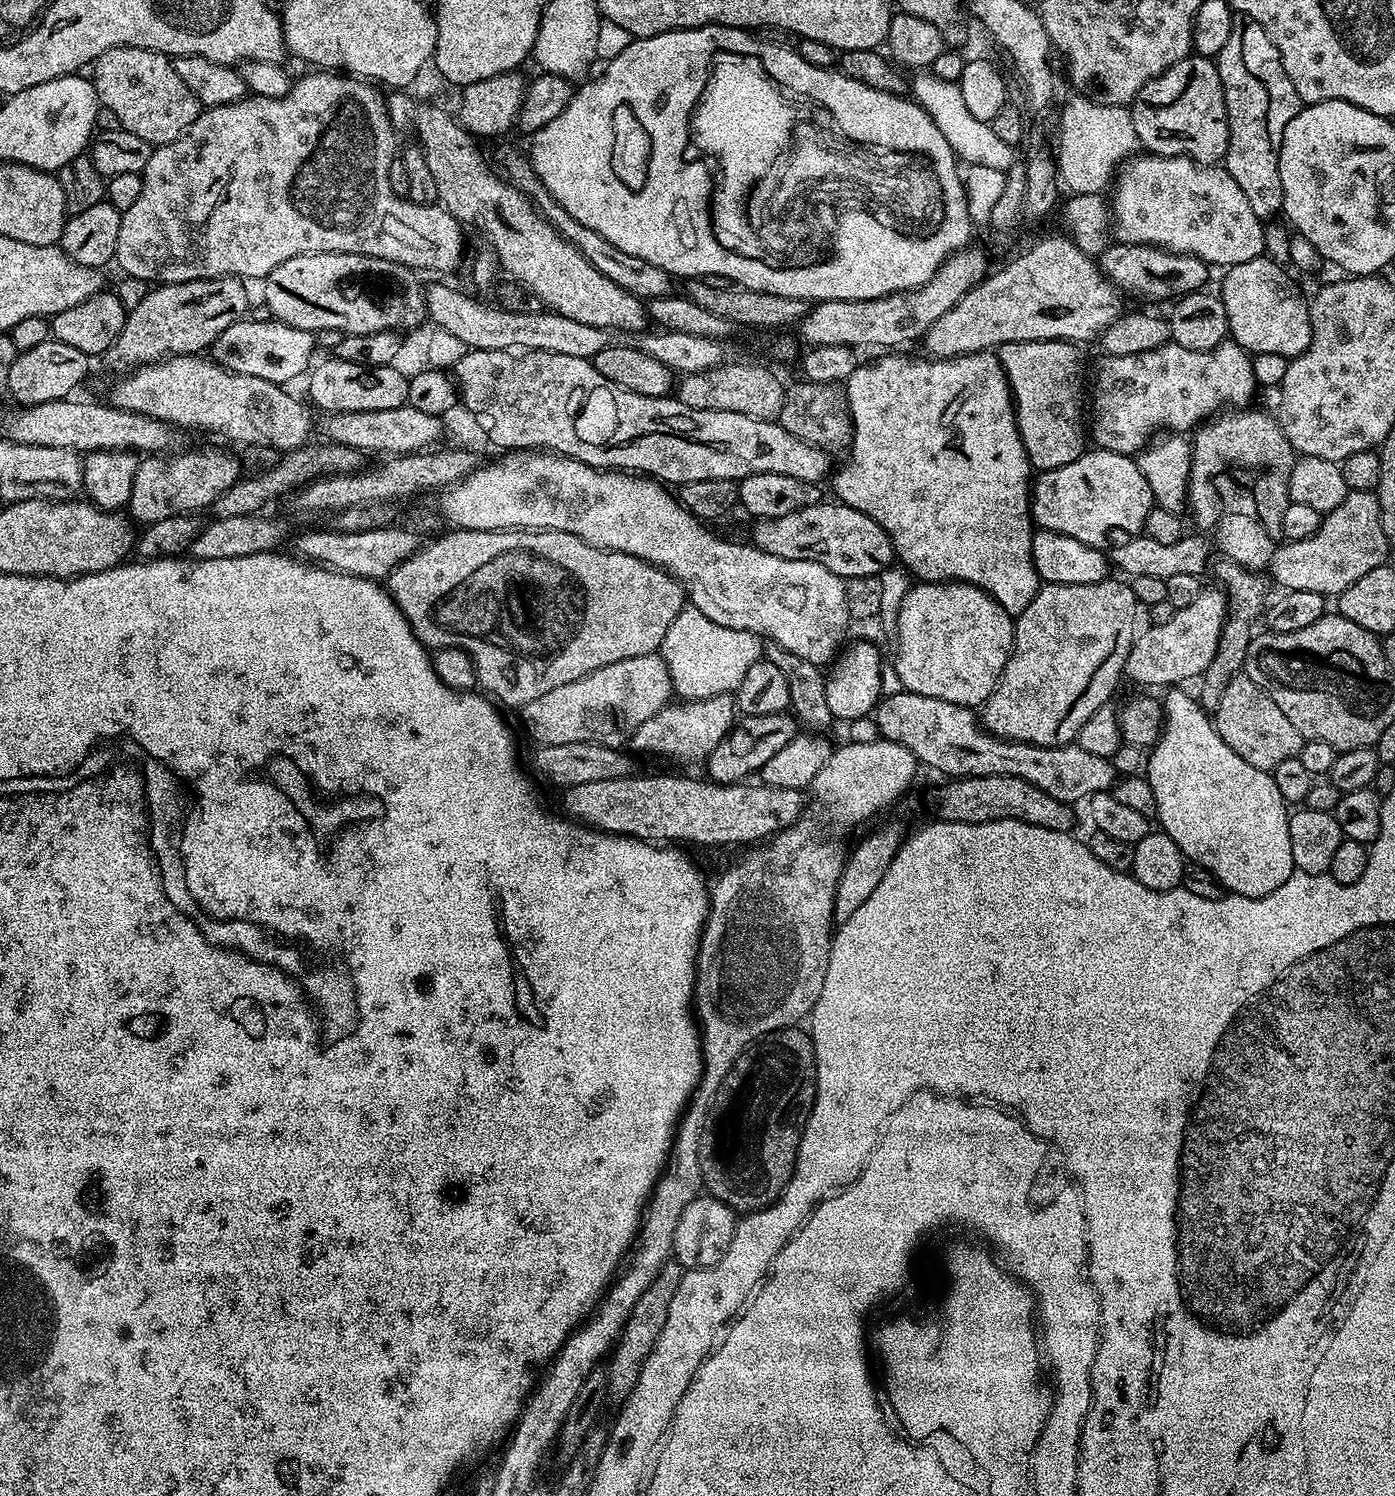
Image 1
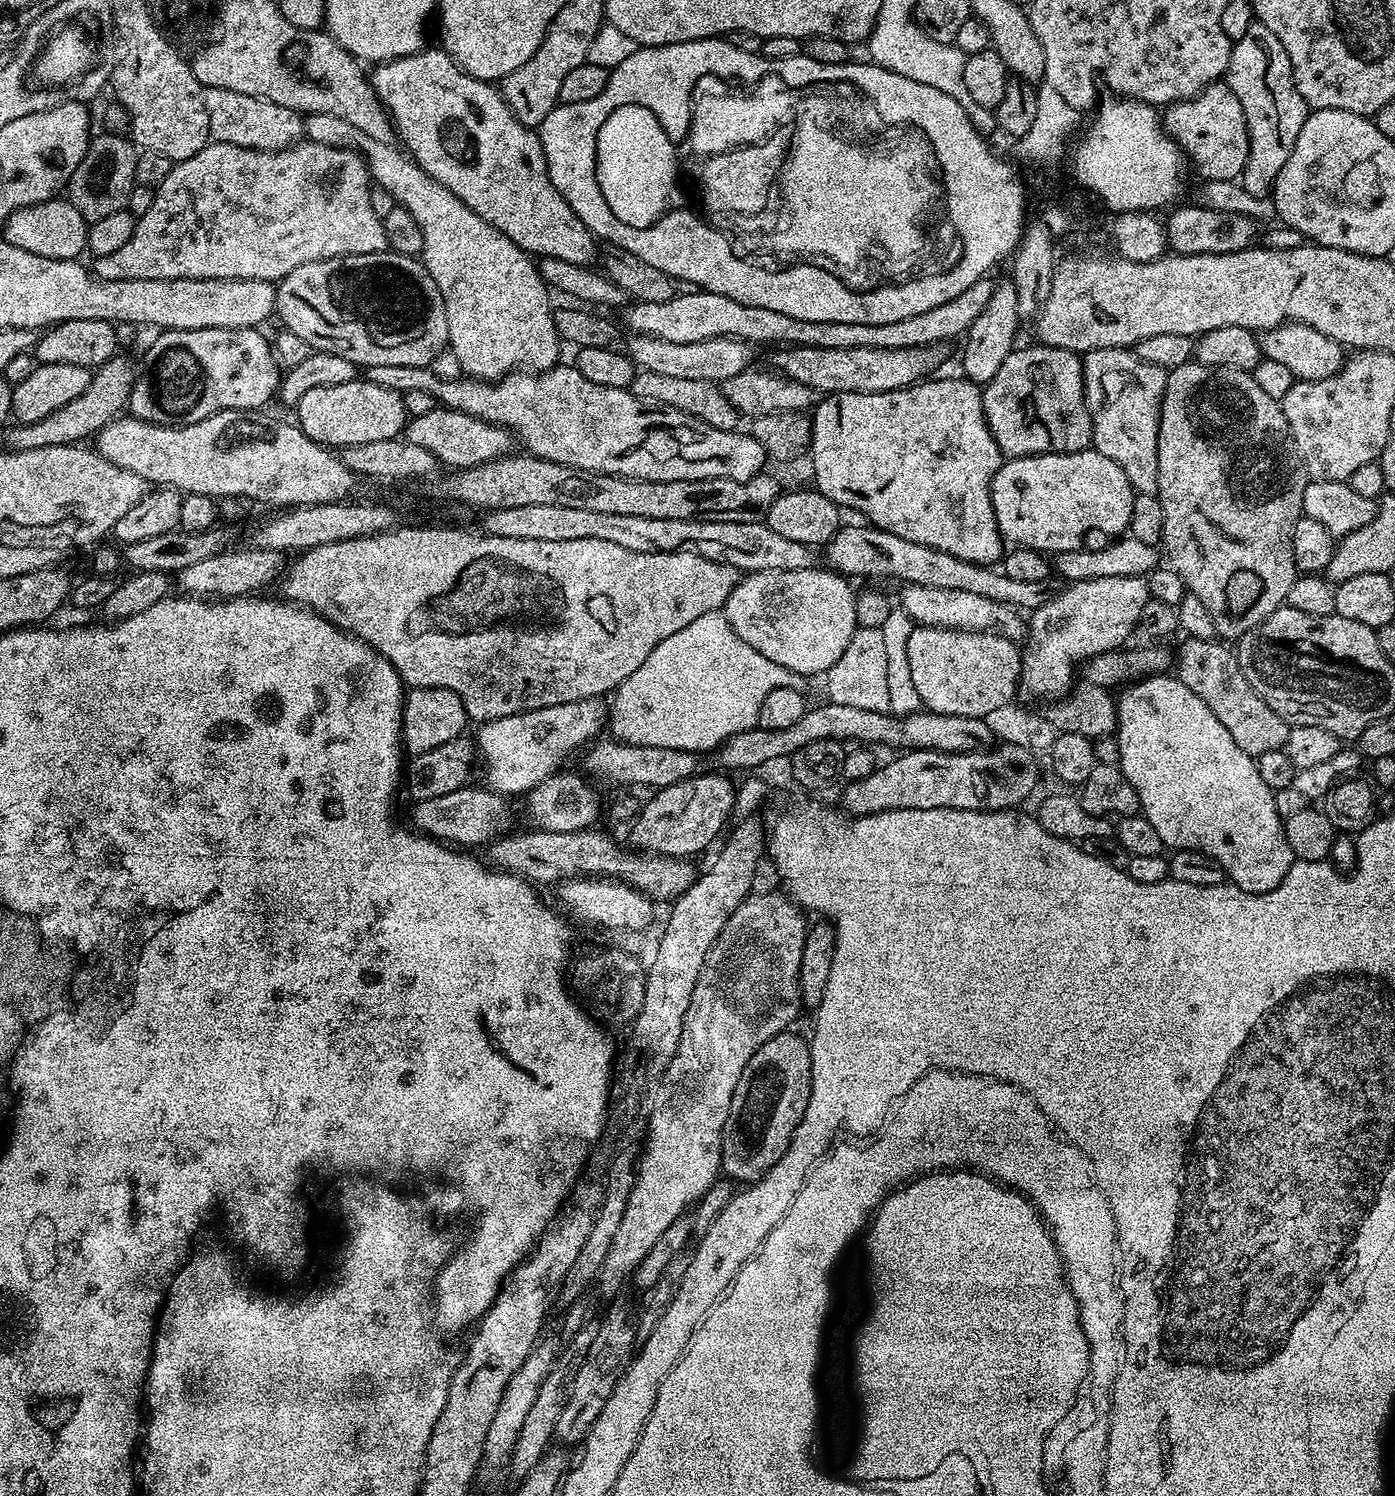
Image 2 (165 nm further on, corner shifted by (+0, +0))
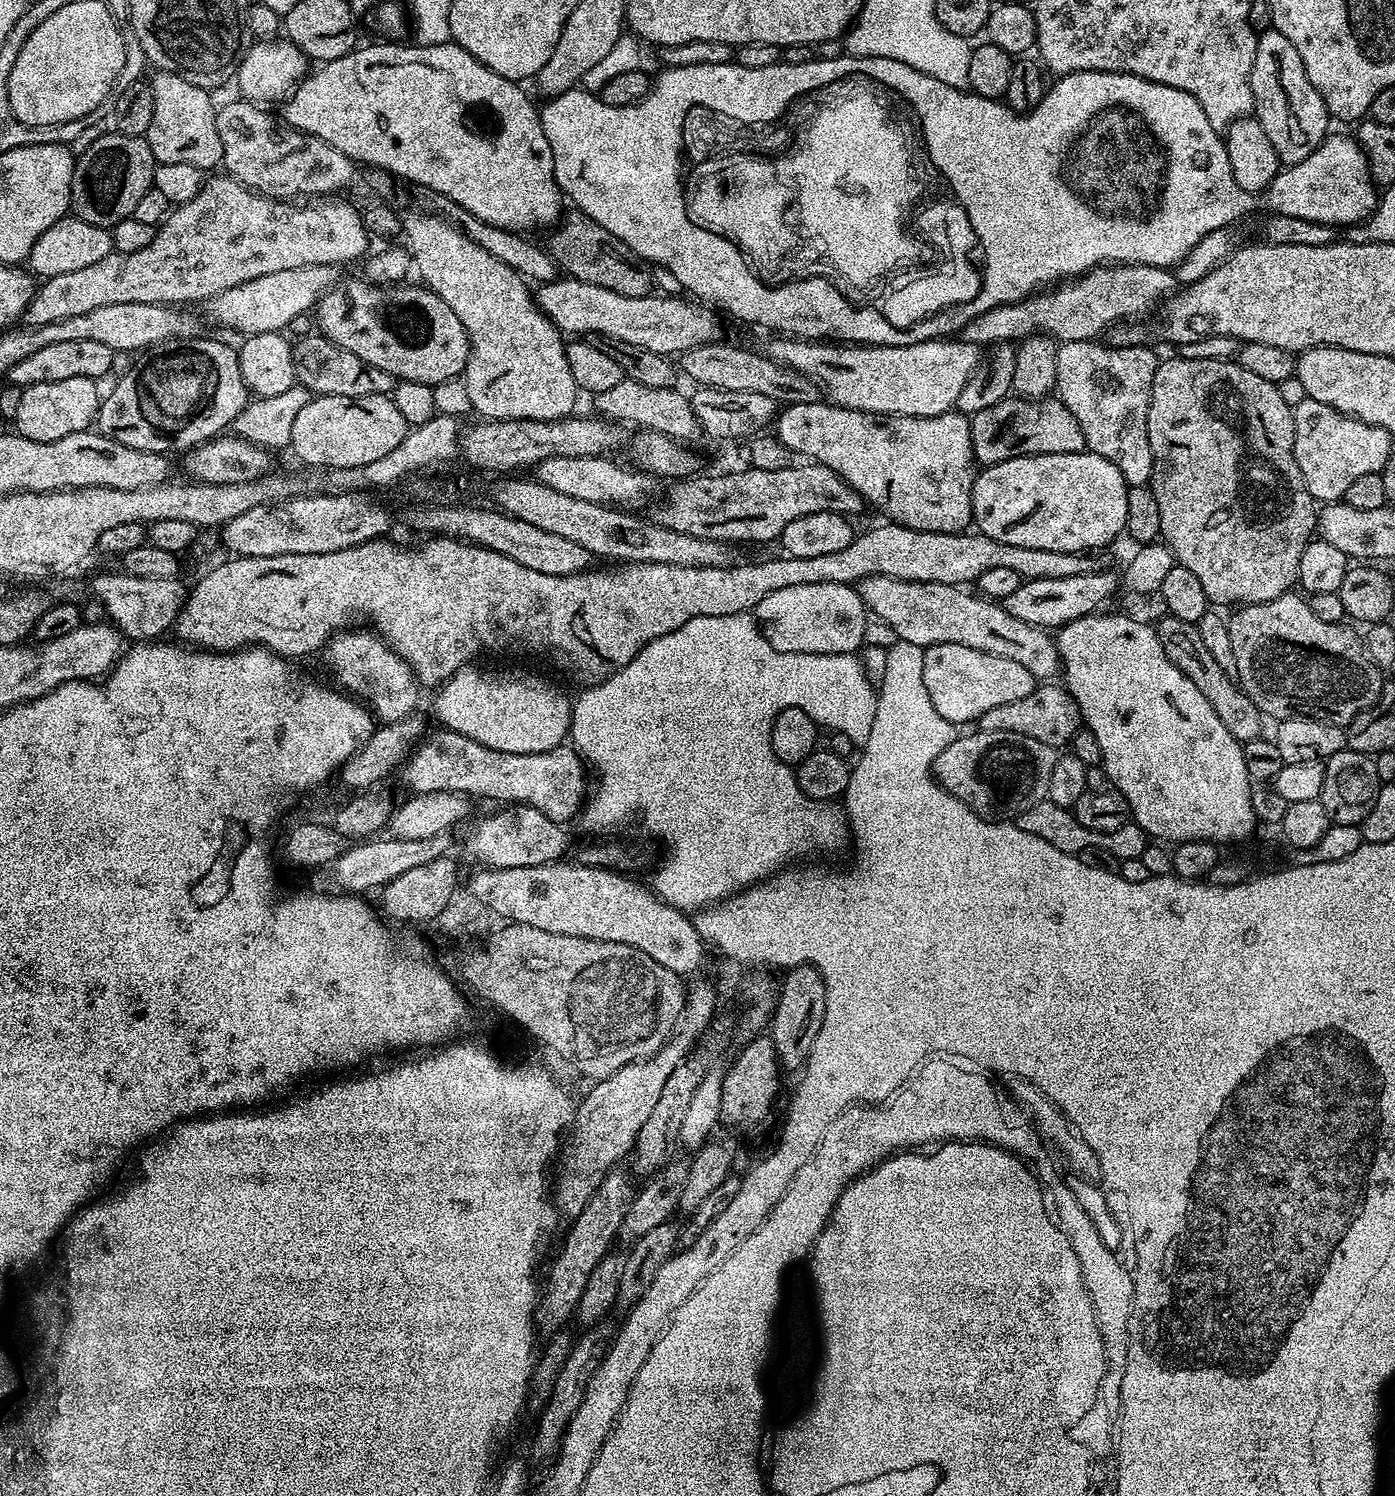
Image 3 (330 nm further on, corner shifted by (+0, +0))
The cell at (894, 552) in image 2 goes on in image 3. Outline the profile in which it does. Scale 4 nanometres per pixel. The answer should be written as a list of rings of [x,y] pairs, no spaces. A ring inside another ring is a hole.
[[[1111,570],[1074,574],[1074,578],[1024,580],[1002,603],[1007,612],[1014,614],[1014,618],[1022,618],[1022,622],[1045,630],[1059,630],[1071,620],[1091,616],[1103,609],[1100,607],[1116,590],[1116,580],[1118,584],[1117,573],[1115,576]]]

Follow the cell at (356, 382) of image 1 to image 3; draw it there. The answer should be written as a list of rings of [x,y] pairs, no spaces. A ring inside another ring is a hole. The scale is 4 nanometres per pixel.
[[[313,395],[298,410],[294,426],[290,426],[290,452],[304,464],[313,464],[313,469],[349,468],[366,466],[383,458],[402,442],[410,426],[398,406],[394,406],[391,395],[379,396],[318,396]]]

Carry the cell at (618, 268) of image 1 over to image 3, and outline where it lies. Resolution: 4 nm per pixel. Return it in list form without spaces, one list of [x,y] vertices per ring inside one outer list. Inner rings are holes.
[[[404,42],[384,43],[388,44],[368,44],[365,48],[357,46],[342,58],[321,63],[317,67],[320,69],[317,72],[315,69],[311,74],[305,76],[300,81],[300,85],[296,87],[296,91],[283,101],[283,123],[289,128],[296,128],[300,132],[305,132],[307,136],[322,138],[322,142],[334,146],[334,150],[338,150],[357,165],[372,164],[368,166],[381,172],[387,172],[394,178],[405,176],[410,183],[420,184],[416,186],[421,189],[442,194],[446,198],[450,198],[450,202],[454,202],[459,208],[466,210],[471,216],[490,226],[528,234],[531,233],[531,228],[545,227],[544,229],[547,229],[549,226],[555,225],[561,219],[560,200],[562,201],[562,193],[556,184],[550,142],[546,142],[540,113],[537,105],[532,105],[531,98],[520,89],[523,87],[515,80],[507,80],[494,74],[494,70],[490,70],[485,64],[478,62],[478,58],[474,58],[469,52],[462,50],[462,46],[458,46],[455,42],[446,44],[413,43],[412,48],[400,44]]]

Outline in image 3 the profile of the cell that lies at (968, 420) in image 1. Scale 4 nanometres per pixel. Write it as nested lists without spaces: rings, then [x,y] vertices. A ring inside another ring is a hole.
[[[817,402],[814,404],[790,404],[777,415],[774,421],[774,435],[781,444],[786,445],[793,454],[811,458],[817,464],[825,464],[834,474],[838,474],[856,493],[864,497],[869,505],[872,504],[880,512],[885,512],[887,519],[893,524],[901,524],[919,532],[962,532],[973,523],[972,518],[972,482],[976,479],[978,463],[972,452],[971,426],[969,417],[963,412],[955,410],[943,412],[937,416],[888,416],[881,412],[863,412],[840,408],[831,402]]]

